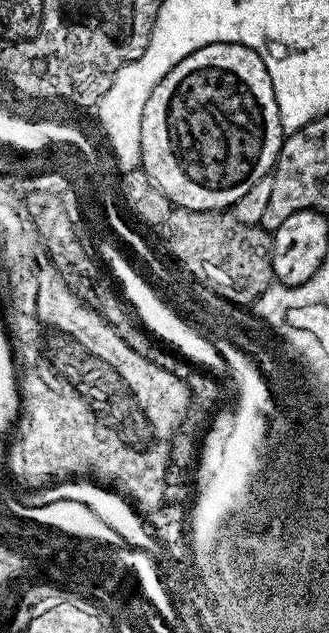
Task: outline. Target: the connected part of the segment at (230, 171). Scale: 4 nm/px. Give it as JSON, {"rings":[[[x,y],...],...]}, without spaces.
{"rings":[[[208,44],[195,50],[195,54],[187,54],[187,58],[176,64],[171,74],[167,74],[167,78],[163,78],[163,82],[159,82],[155,90],[151,90],[151,98],[147,98],[147,106],[141,119],[141,166],[151,182],[159,186],[159,190],[163,190],[170,204],[187,210],[229,210],[235,202],[239,202],[239,198],[243,198],[243,194],[247,194],[247,190],[251,190],[251,186],[255,186],[255,182],[272,173],[277,155],[281,153],[281,141],[286,135],[281,129],[279,102],[275,102],[275,86],[271,82],[271,74],[267,74],[267,66],[263,66],[261,55],[242,44]]]}

